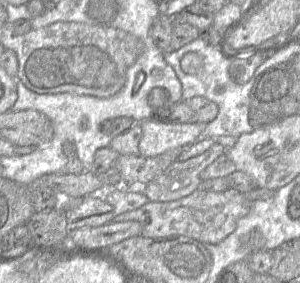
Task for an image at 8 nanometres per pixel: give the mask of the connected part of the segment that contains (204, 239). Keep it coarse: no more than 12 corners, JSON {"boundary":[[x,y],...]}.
{"boundary":[[233,188],[148,201],[111,222],[143,237],[217,244],[248,214]]}

